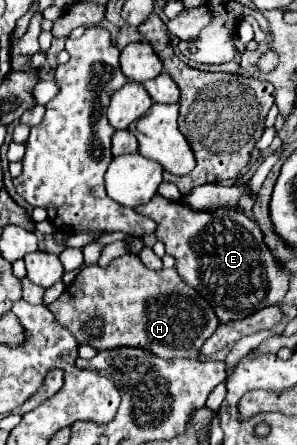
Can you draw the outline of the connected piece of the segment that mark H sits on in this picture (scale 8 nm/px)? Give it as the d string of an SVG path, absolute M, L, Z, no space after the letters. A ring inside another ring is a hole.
M126 254L110 262L108 268L100 268L98 264L80 270L74 284L66 286L66 290L60 294L56 302L52 302L50 312L54 318L76 338L78 344L88 344L96 350L110 350L110 348L140 348L148 350L154 356L160 356L164 360L172 358L198 358L200 348L204 342L214 334L218 328L218 318L212 310L212 306L184 280L178 276L174 268L162 268L162 270L150 270L146 268L138 256Z

